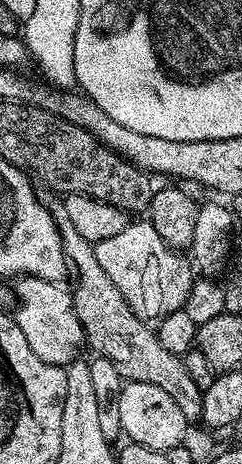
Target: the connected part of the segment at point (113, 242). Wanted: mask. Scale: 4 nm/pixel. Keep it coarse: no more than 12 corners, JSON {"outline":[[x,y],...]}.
{"outline":[[146,219],[95,244],[132,311],[157,323],[196,280]]}

